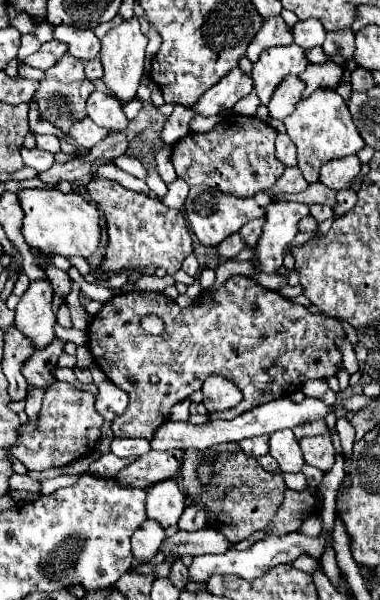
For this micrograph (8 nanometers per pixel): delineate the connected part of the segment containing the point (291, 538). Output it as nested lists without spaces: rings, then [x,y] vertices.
[[[286,533],[282,537],[264,537],[262,541],[254,543],[250,549],[246,551],[226,551],[222,555],[202,555],[202,557],[194,557],[194,563],[188,567],[188,573],[194,581],[198,583],[204,583],[208,577],[212,575],[222,575],[222,573],[228,573],[228,575],[238,575],[242,579],[256,579],[260,575],[264,575],[266,571],[270,571],[272,567],[276,565],[282,565],[282,563],[292,563],[296,557],[300,555],[312,555],[312,557],[320,557],[324,553],[324,537],[316,537],[316,539],[310,539],[302,533]]]

